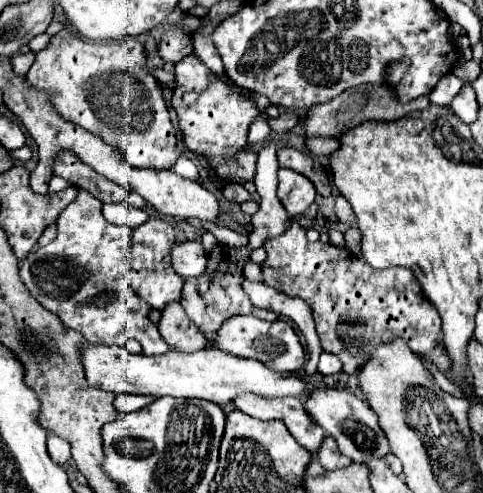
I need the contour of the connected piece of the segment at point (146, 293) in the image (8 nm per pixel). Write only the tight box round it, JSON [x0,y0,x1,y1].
[130,217,182,309]

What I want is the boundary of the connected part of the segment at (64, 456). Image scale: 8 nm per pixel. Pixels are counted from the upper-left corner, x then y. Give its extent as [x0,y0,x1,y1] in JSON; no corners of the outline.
[48,435,70,465]

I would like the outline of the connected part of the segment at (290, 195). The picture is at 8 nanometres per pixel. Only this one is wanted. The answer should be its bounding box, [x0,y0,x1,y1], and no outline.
[278,171,316,217]

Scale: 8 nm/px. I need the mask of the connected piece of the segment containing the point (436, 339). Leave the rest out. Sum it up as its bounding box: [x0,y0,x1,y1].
[262,221,452,375]

